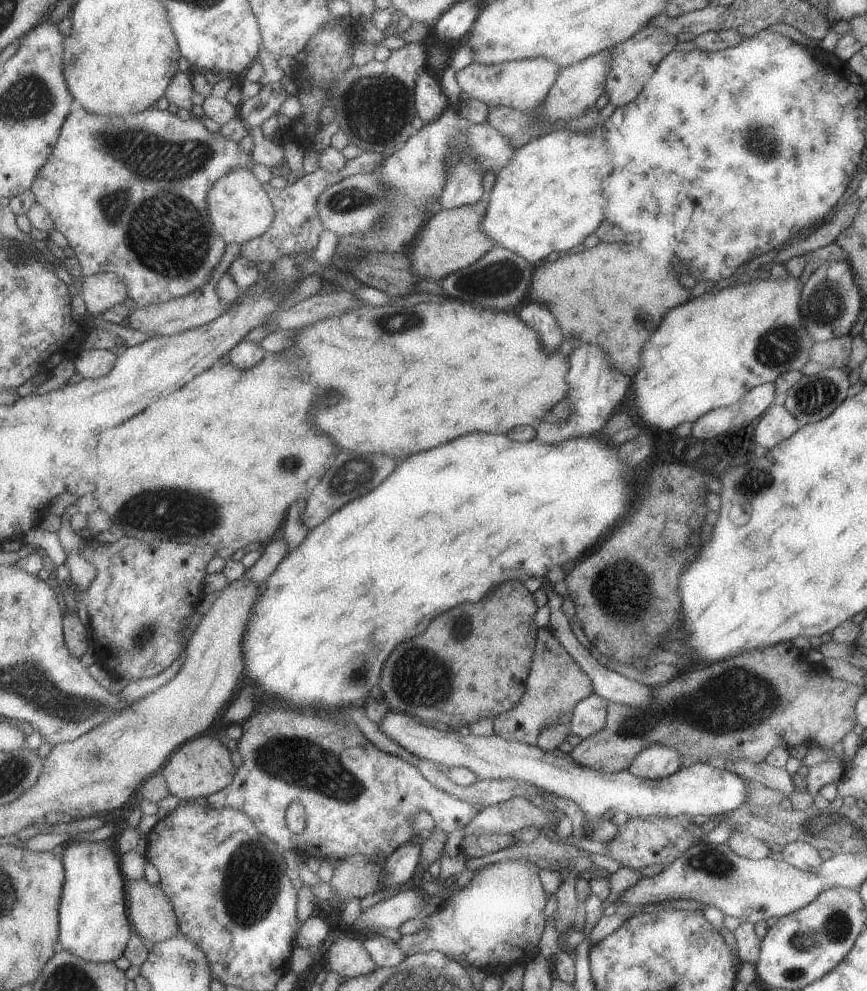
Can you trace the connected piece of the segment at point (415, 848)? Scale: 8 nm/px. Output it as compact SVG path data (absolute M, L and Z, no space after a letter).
M410 841L387 859L384 882L388 889L404 887L412 883L422 862L423 844Z

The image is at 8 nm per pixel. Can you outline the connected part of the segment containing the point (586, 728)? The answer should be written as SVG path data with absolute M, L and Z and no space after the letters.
M594 693L584 698L576 708L571 730L581 739L592 737L598 730L607 726L607 710L609 701Z

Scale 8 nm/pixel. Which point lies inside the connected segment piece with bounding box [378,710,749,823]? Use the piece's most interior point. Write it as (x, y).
(704, 788)

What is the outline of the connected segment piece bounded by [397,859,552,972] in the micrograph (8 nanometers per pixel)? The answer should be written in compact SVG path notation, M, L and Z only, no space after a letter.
M523 859L490 864L475 872L471 883L457 889L454 896L443 901L432 916L423 917L424 928L402 936L397 943L406 952L406 956L432 950L442 951L458 960L466 960L484 972L496 970L496 966L504 966L504 962L524 962L524 954L528 954L528 950L532 950L536 944L540 947L548 932L548 923L552 920L552 914L548 914L549 898L552 898L552 894L548 894L548 888L542 880L542 869L537 865L530 866Z

